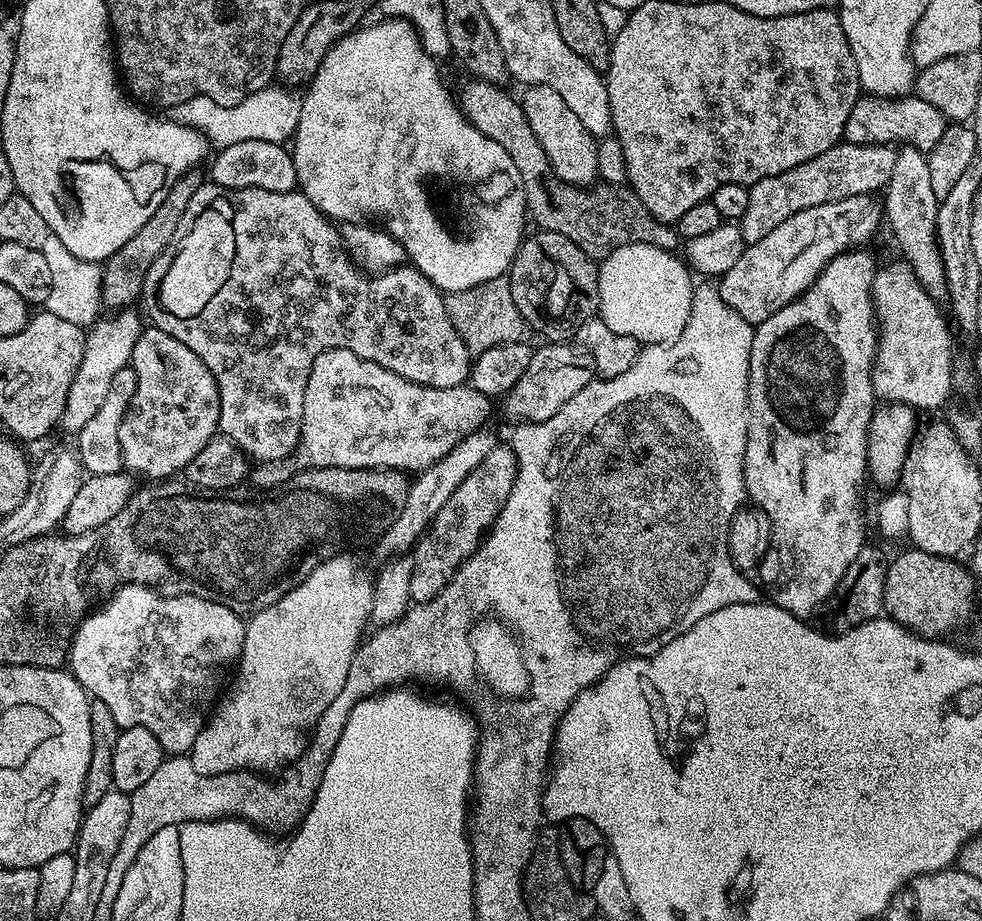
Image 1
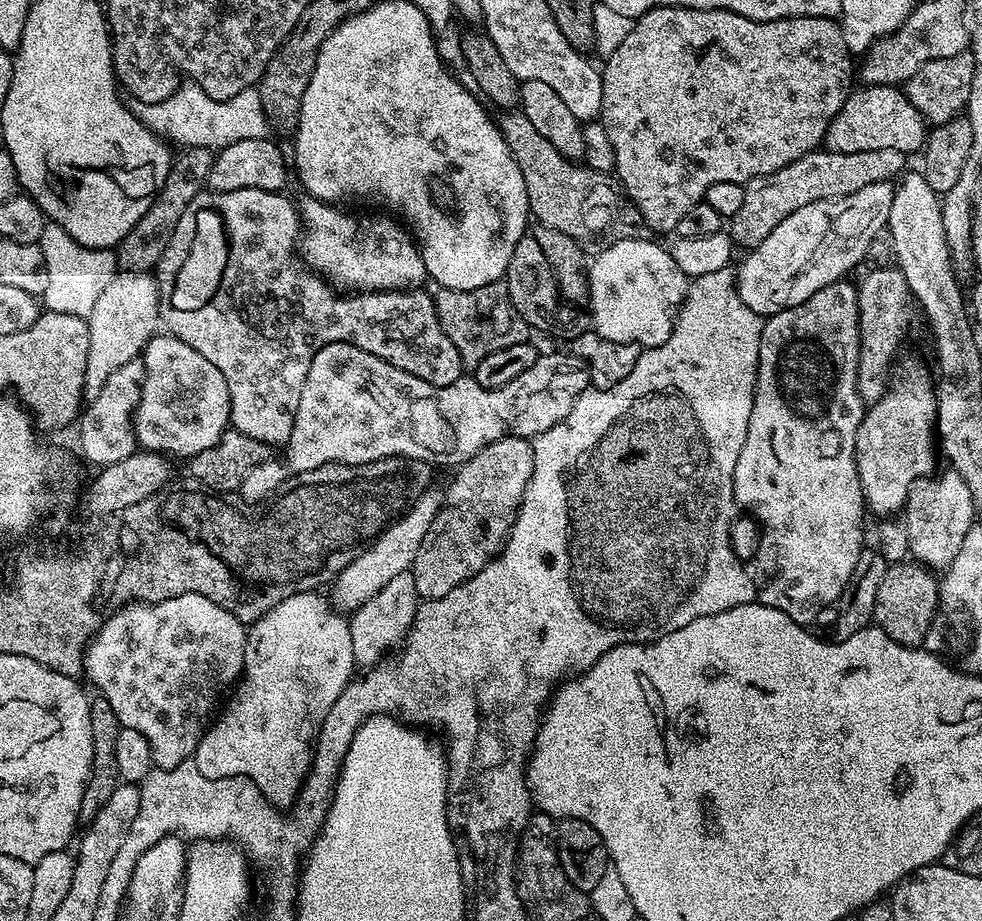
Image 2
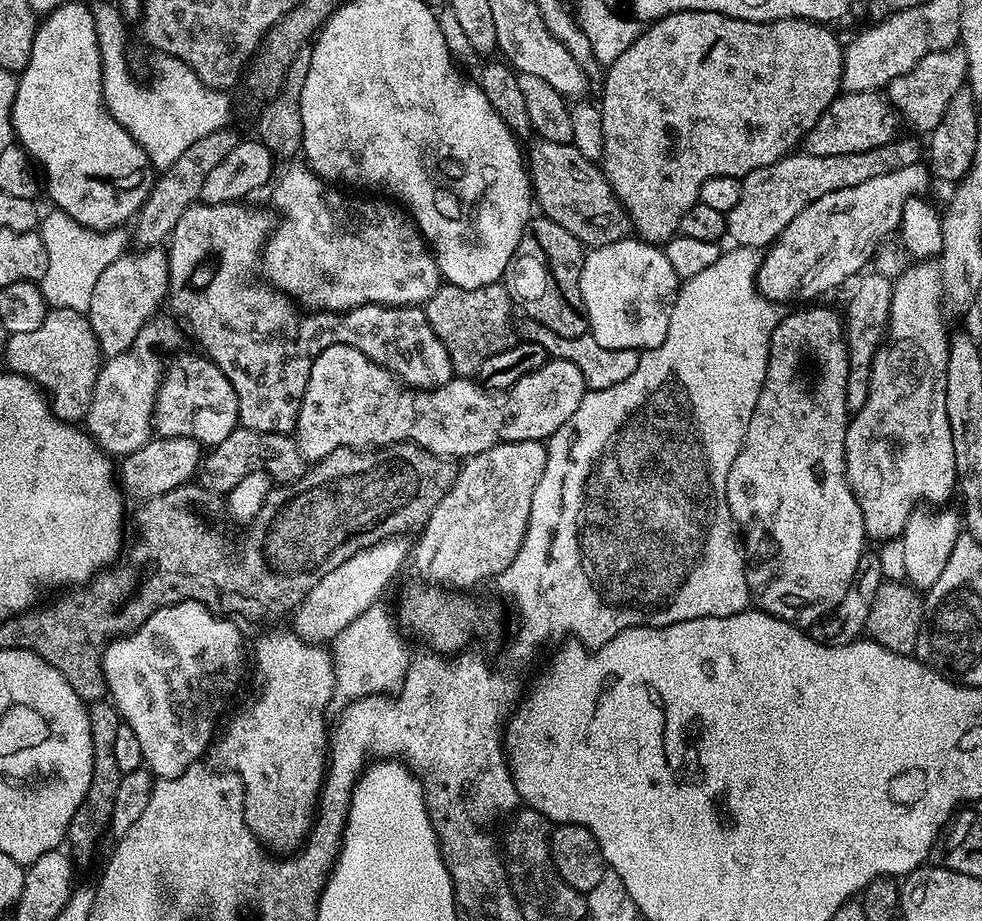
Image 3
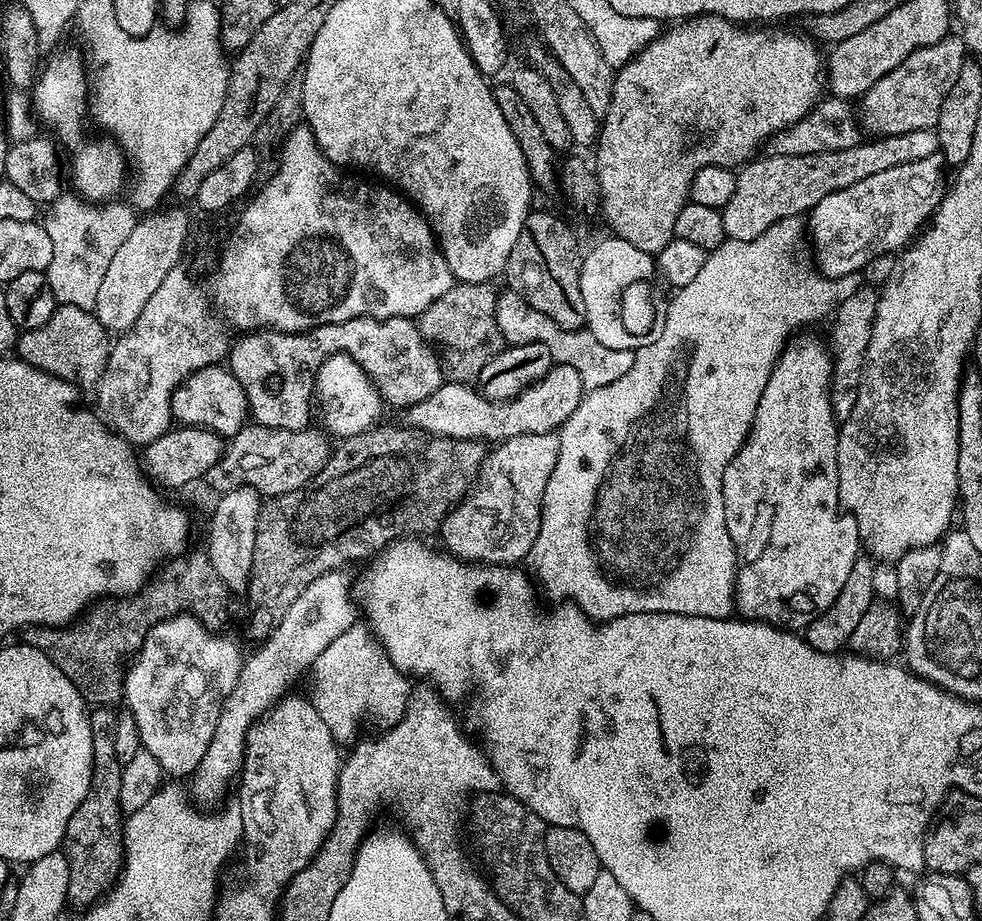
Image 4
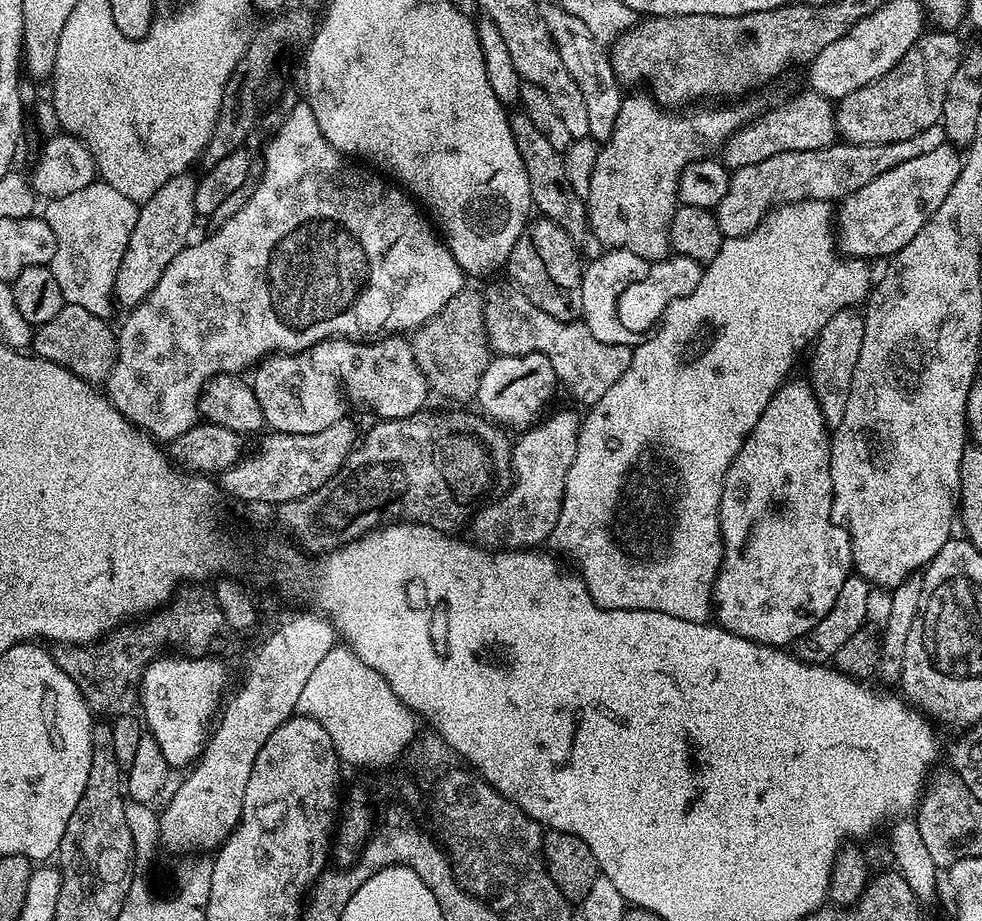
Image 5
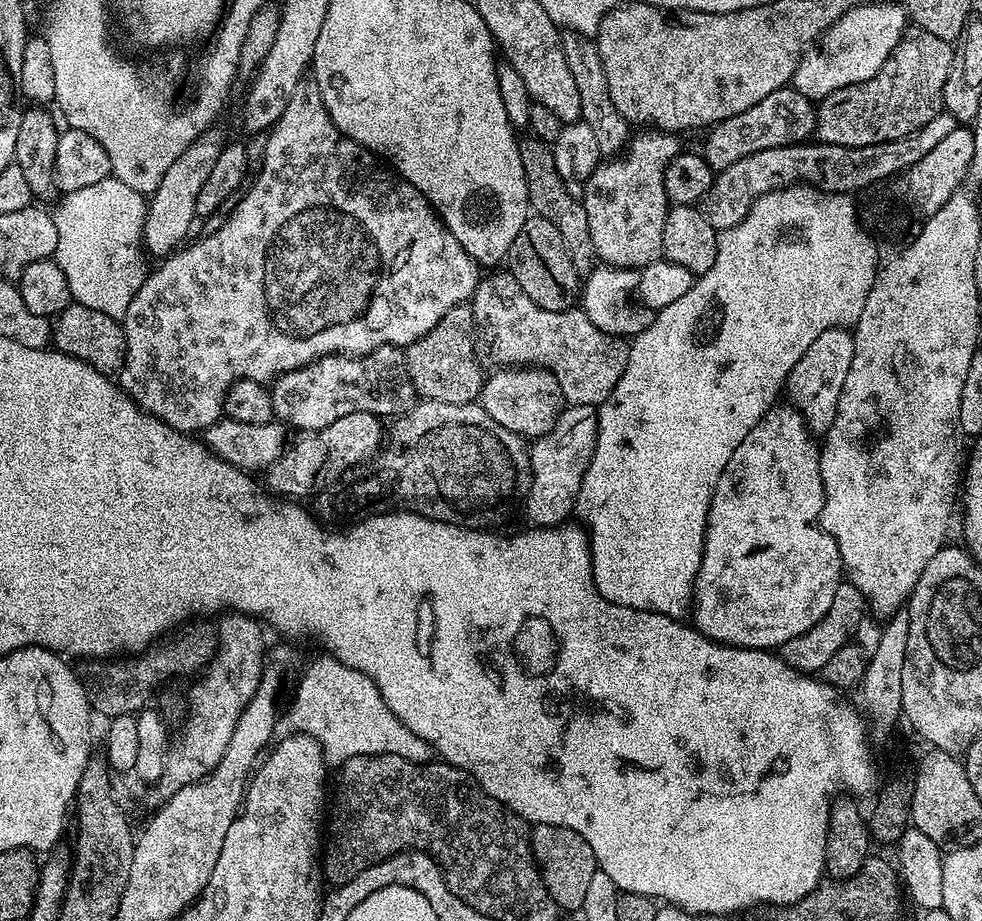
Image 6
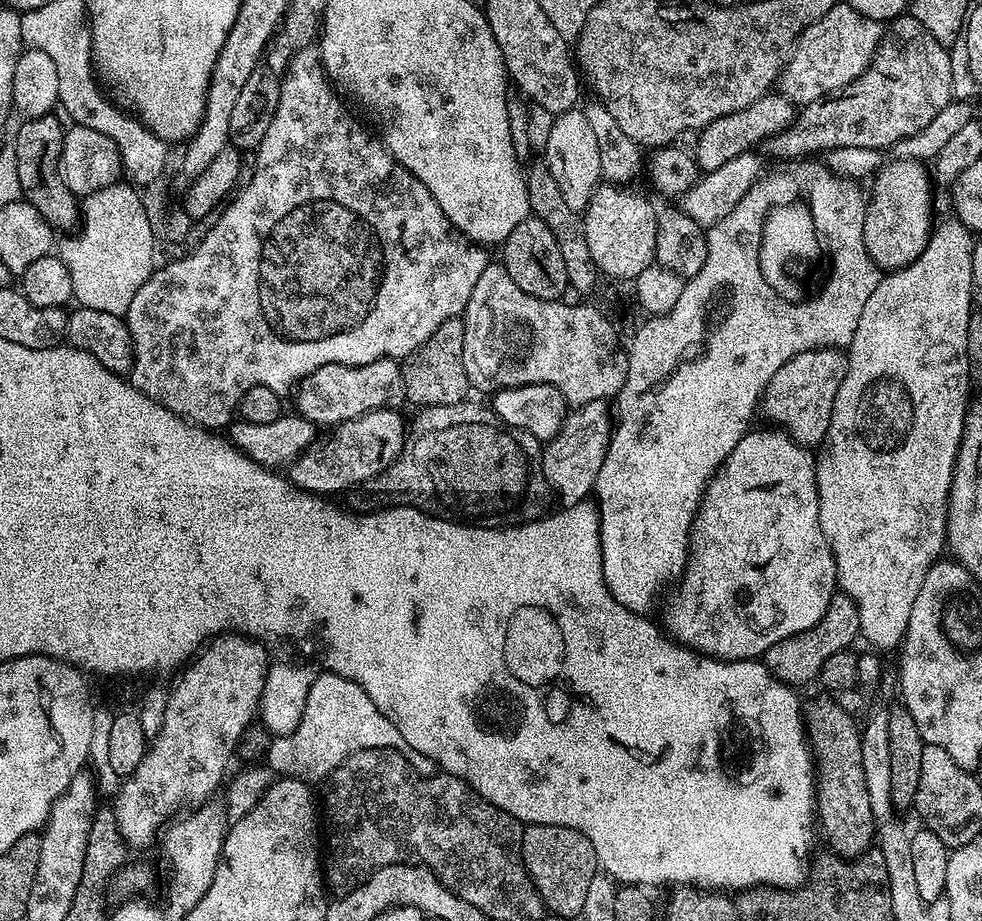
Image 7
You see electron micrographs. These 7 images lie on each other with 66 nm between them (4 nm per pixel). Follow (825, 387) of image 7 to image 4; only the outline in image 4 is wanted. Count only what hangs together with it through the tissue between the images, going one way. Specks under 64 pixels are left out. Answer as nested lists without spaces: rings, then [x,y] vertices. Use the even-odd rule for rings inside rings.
[[[865,287],[846,298],[836,307],[832,324],[832,340],[830,336],[830,351],[832,354],[832,409],[837,421],[843,422],[850,418],[850,410],[854,410],[858,398],[860,375],[864,369],[866,350],[872,333],[872,323],[876,313],[877,289]]]

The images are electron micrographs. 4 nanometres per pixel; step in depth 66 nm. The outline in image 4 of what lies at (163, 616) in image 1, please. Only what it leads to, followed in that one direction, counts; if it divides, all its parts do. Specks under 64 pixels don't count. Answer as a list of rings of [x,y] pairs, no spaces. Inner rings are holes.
[[[171,616],[170,619],[155,624],[150,634],[146,634],[142,646],[124,673],[122,700],[126,711],[132,715],[134,722],[138,722],[141,749],[149,751],[154,756],[154,762],[158,762],[160,769],[169,777],[191,777],[202,762],[206,746],[210,746],[210,738],[214,738],[218,714],[222,714],[222,706],[226,698],[230,698],[234,682],[238,682],[241,663],[239,646],[234,641],[227,640],[219,631],[208,629],[196,616]]]

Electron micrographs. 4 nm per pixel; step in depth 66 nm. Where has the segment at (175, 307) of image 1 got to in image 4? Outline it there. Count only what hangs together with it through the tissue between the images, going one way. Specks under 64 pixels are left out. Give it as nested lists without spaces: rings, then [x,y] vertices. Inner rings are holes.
[[[359,316],[346,322],[327,324],[308,332],[274,332],[252,330],[228,349],[226,367],[246,390],[246,402],[251,419],[262,426],[278,430],[305,430],[308,415],[314,412],[316,372],[334,354],[346,354],[362,366],[372,379],[385,405],[401,410],[413,408],[422,398],[430,398],[446,377],[440,367],[436,349],[422,338],[415,319],[399,316],[375,320]]]

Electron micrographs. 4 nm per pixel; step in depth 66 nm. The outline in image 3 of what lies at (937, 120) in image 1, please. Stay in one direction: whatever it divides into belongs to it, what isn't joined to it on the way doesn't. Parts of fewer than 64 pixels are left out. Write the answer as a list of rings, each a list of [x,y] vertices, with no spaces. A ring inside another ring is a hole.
[[[845,92],[826,106],[822,118],[804,135],[802,148],[809,156],[830,158],[838,154],[862,154],[897,139],[902,120],[887,95],[875,92]]]

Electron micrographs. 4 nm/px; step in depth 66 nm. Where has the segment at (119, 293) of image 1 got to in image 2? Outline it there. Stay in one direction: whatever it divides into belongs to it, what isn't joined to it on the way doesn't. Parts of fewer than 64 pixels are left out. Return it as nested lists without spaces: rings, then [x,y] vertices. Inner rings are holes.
[[[186,148],[173,159],[170,174],[166,174],[166,182],[162,182],[150,210],[146,210],[146,214],[138,218],[130,234],[126,234],[126,238],[122,238],[115,249],[117,265],[123,271],[151,273],[155,269],[174,230],[178,230],[182,214],[186,214],[186,206],[194,202],[197,194],[205,191],[213,159],[214,152],[211,148]]]

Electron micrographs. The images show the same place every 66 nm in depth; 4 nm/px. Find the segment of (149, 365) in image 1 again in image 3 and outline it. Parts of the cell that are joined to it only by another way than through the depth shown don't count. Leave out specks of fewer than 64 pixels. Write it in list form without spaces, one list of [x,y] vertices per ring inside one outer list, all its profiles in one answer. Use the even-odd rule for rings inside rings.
[[[203,354],[176,356],[167,361],[156,392],[156,408],[152,412],[155,431],[170,438],[190,438],[202,446],[226,442],[240,423],[238,394],[230,386],[230,378],[218,370],[213,360]]]

